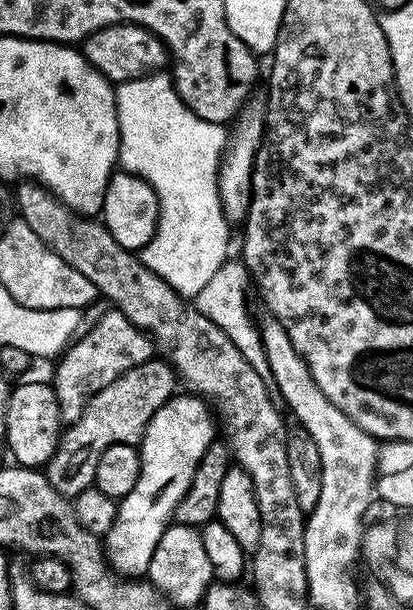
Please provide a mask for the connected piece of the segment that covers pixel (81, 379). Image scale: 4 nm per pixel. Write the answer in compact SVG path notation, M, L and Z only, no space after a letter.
M108 310L97 320L97 325L90 332L82 331L69 344L56 361L57 369L53 372L51 383L61 411L61 419L66 425L77 421L87 402L103 386L115 382L127 370L147 362L154 355L155 345L146 333L127 319L123 313Z

